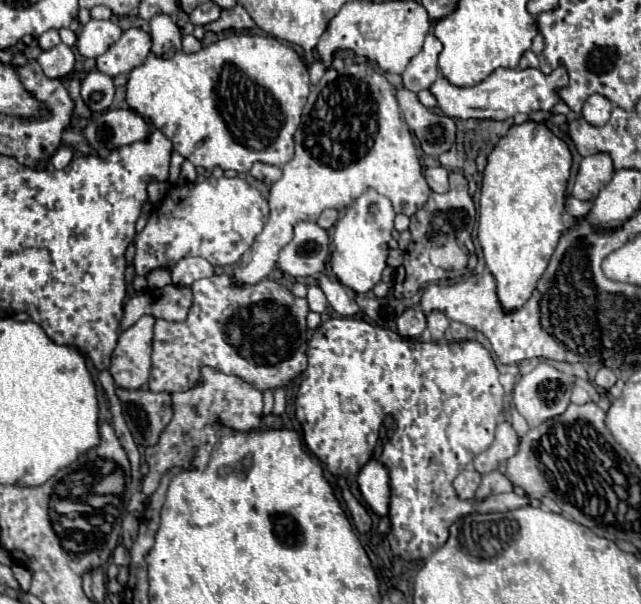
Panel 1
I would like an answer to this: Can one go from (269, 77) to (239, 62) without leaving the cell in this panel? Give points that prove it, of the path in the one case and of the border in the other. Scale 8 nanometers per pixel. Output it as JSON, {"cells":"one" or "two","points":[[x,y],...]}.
{"cells":"one","points":[[255,61]]}

